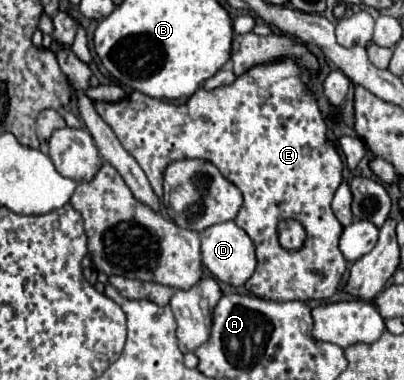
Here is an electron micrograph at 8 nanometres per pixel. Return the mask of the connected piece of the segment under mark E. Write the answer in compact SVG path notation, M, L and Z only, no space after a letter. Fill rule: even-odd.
M280 58L280 60L274 60L272 64L258 64L258 66L250 68L248 72L244 72L242 76L238 76L238 78L236 78L232 84L228 84L228 86L220 86L220 88L210 90L210 92L204 90L204 88L196 90L184 104L172 104L172 102L164 102L164 100L150 98L150 96L146 96L146 94L142 94L142 92L132 92L132 94L128 94L124 100L114 102L114 104L110 104L110 102L96 102L96 110L98 110L98 114L102 116L102 120L114 130L114 134L116 134L118 140L120 140L120 144L122 144L122 146L134 156L134 160L140 164L140 168L144 170L144 174L146 174L146 178L148 178L148 182L150 182L150 186L152 186L152 190L156 192L158 198L162 196L162 174L164 174L164 168L166 168L170 162L182 160L182 158L202 158L202 160L212 162L212 164L222 172L222 176L224 176L226 180L230 180L232 184L236 184L236 186L240 188L240 192L242 192L242 196L244 196L244 204L242 204L242 208L240 208L240 212L238 212L238 216L236 216L234 222L236 222L236 224L250 236L250 240L254 242L254 246L256 246L256 260L258 260L254 274L252 274L252 276L246 280L246 284L244 284L250 294L254 294L254 296L258 296L258 298L264 298L264 300L278 300L278 302L284 302L284 300L324 300L324 298L330 298L330 296L338 290L340 278L342 278L342 274L346 272L346 260L344 260L342 252L338 250L340 232L342 232L344 228L342 228L342 224L336 220L336 216L334 216L334 212L332 212L332 208L330 208L330 202L332 202L332 196L334 196L336 188L338 188L340 182L342 182L344 164L342 164L342 160L340 160L340 154L338 154L334 142L328 138L328 128L326 128L326 122L324 122L324 118L322 118L322 114L320 114L320 108L318 108L318 104L316 104L314 92L312 92L312 90L308 88L308 84L302 80L302 70L298 68L296 60L292 60L292 58ZM290 218L292 218L292 220L298 220L298 222L304 226L304 230L306 230L306 240L304 240L302 248L300 248L300 250L294 250L294 252L282 248L280 242L278 242L278 222L280 222L280 220L290 220Z

